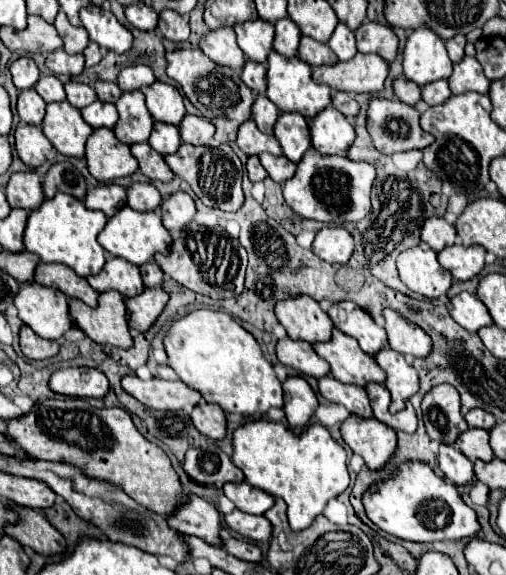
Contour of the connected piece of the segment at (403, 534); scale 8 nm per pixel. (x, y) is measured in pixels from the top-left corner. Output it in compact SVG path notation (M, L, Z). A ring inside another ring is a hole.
M403 462L387 480L375 482L361 498L367 518L383 532L411 542L459 540L479 532L477 514L461 500L457 486L437 476L423 462ZM419 508L425 508L425 518L417 518Z

